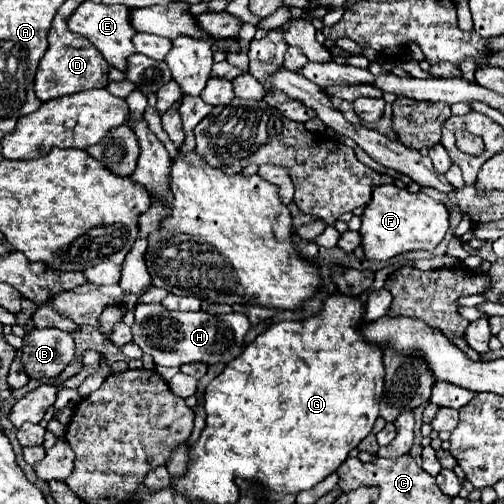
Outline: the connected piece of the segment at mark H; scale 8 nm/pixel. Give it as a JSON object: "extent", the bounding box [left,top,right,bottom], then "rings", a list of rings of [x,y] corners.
{"extent":[132,302,250,366],"rings":[[[140,302],[134,308],[132,342],[154,358],[156,366],[182,366],[190,362],[230,362],[242,352],[242,342],[250,330],[250,322],[244,314],[230,312],[212,316],[202,310],[198,312],[168,312],[162,304]]]}

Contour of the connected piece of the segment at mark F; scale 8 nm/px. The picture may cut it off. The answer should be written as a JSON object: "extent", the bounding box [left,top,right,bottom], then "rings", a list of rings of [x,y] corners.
{"extent":[360,184,448,260],"rings":[[[382,184],[372,190],[372,200],[362,212],[360,246],[368,260],[390,260],[410,250],[434,250],[448,232],[448,210],[424,192],[412,194],[396,184]]]}

